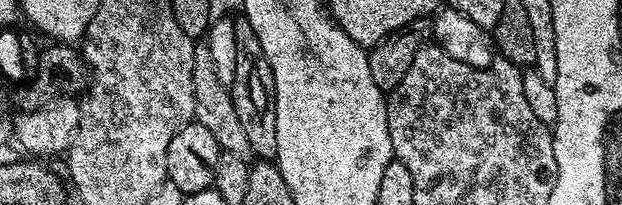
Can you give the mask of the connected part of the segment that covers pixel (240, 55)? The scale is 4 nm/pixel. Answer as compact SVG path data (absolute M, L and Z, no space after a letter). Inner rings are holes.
M246 19L235 21L235 38L237 39L237 75L233 75L233 83L229 87L233 107L237 107L237 116L249 139L252 154L259 159L275 159L277 158L277 115L273 71L269 67L269 59L265 59L265 51L261 51L261 39L257 39L257 31L253 31L253 27Z

